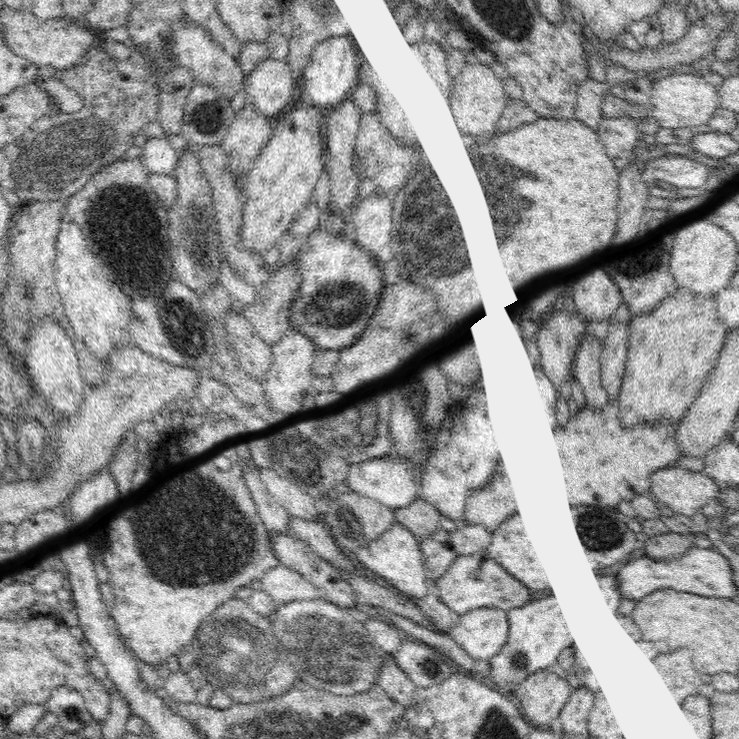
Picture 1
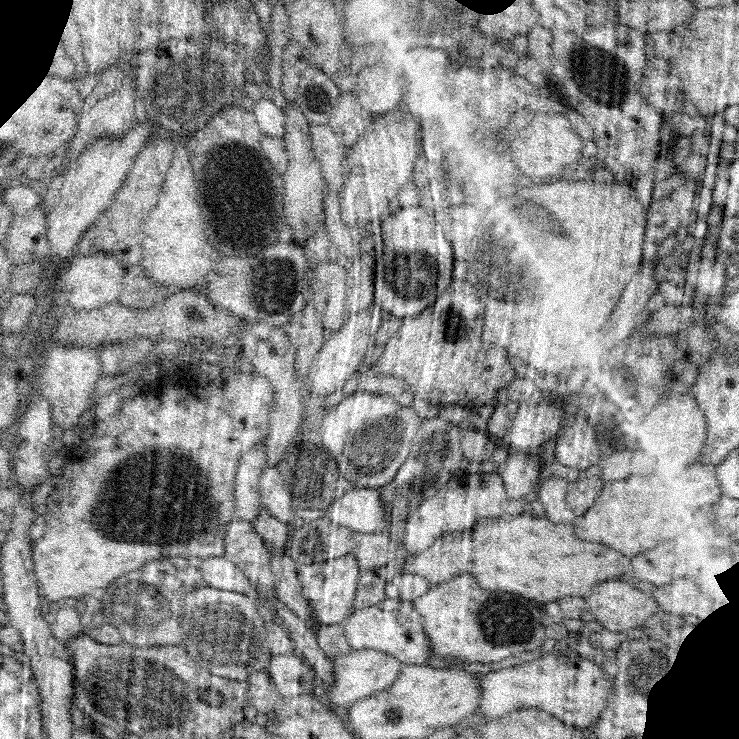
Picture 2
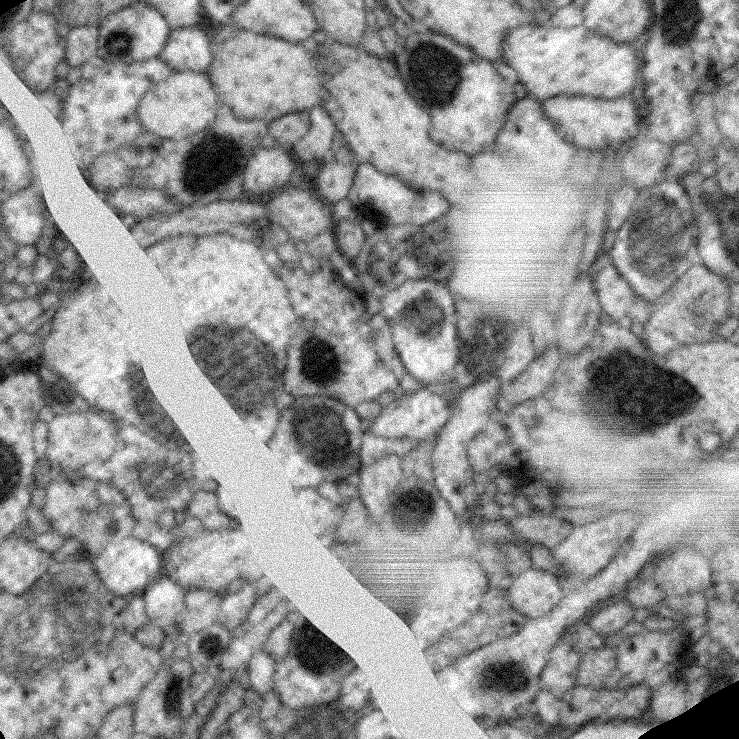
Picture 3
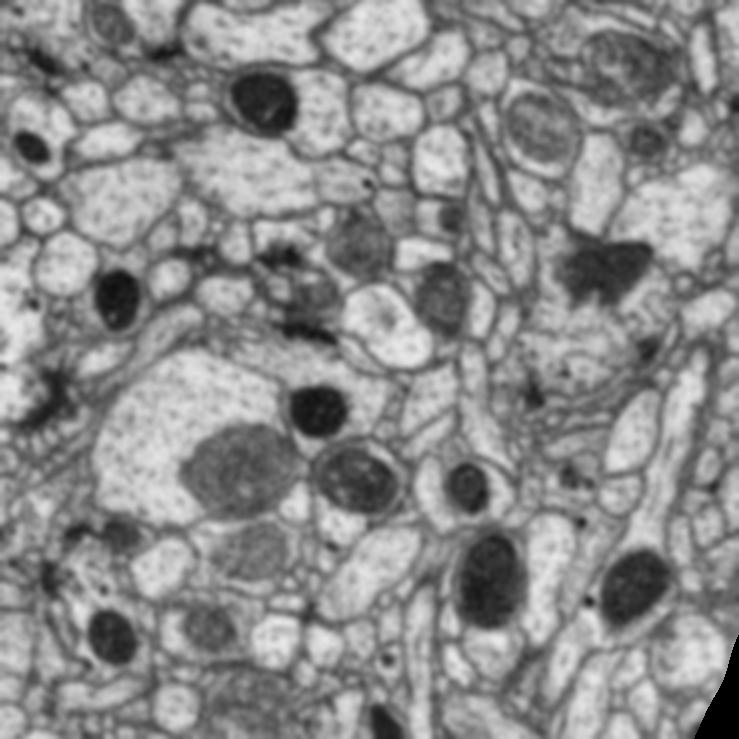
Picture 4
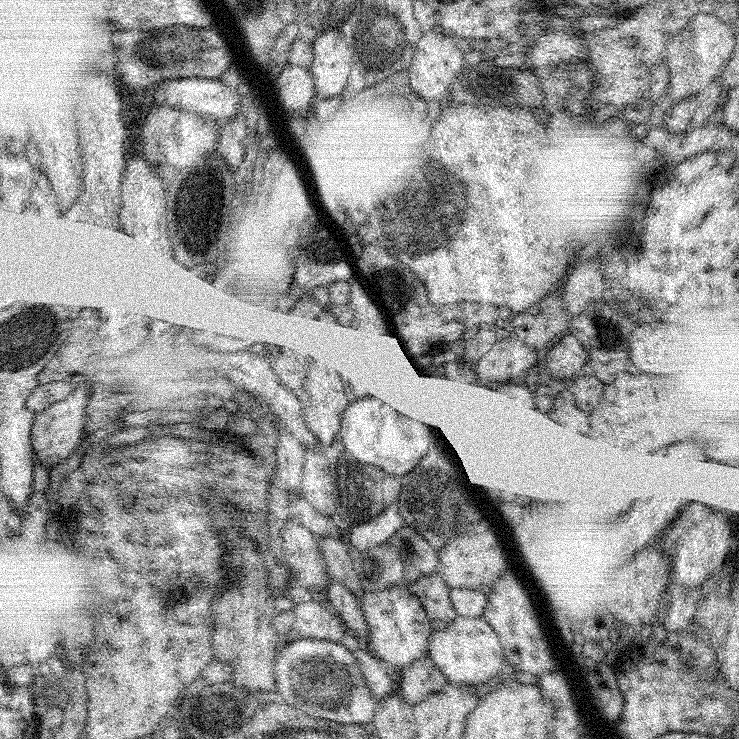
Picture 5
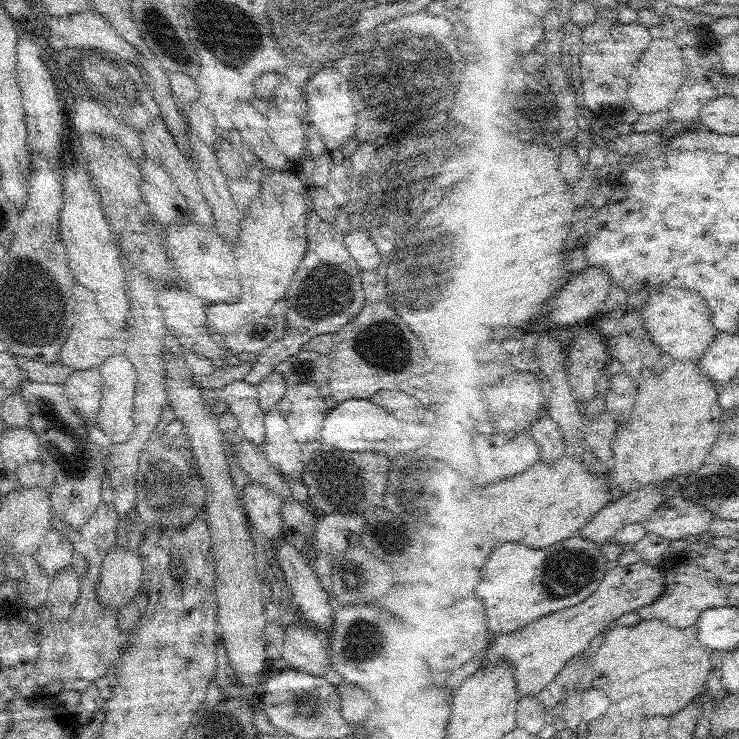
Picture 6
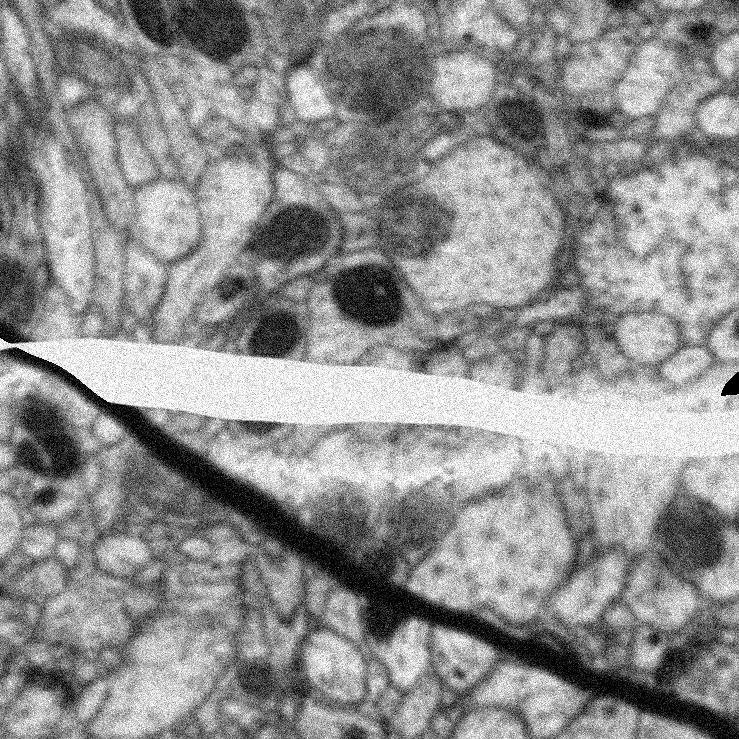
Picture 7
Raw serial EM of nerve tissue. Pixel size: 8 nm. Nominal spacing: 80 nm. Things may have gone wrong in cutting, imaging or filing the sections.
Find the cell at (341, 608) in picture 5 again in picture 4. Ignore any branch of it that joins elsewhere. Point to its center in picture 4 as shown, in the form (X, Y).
(488, 171)

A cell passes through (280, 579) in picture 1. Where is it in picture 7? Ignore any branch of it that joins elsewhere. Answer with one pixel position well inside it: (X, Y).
(342, 610)

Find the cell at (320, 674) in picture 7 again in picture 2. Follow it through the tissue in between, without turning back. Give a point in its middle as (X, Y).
(224, 638)

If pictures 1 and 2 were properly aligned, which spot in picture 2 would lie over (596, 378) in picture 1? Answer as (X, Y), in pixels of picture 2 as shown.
(563, 500)

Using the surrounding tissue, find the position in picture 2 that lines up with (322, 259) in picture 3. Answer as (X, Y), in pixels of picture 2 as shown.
(488, 411)

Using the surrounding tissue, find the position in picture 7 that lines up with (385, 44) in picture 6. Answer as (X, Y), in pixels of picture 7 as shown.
(358, 45)

